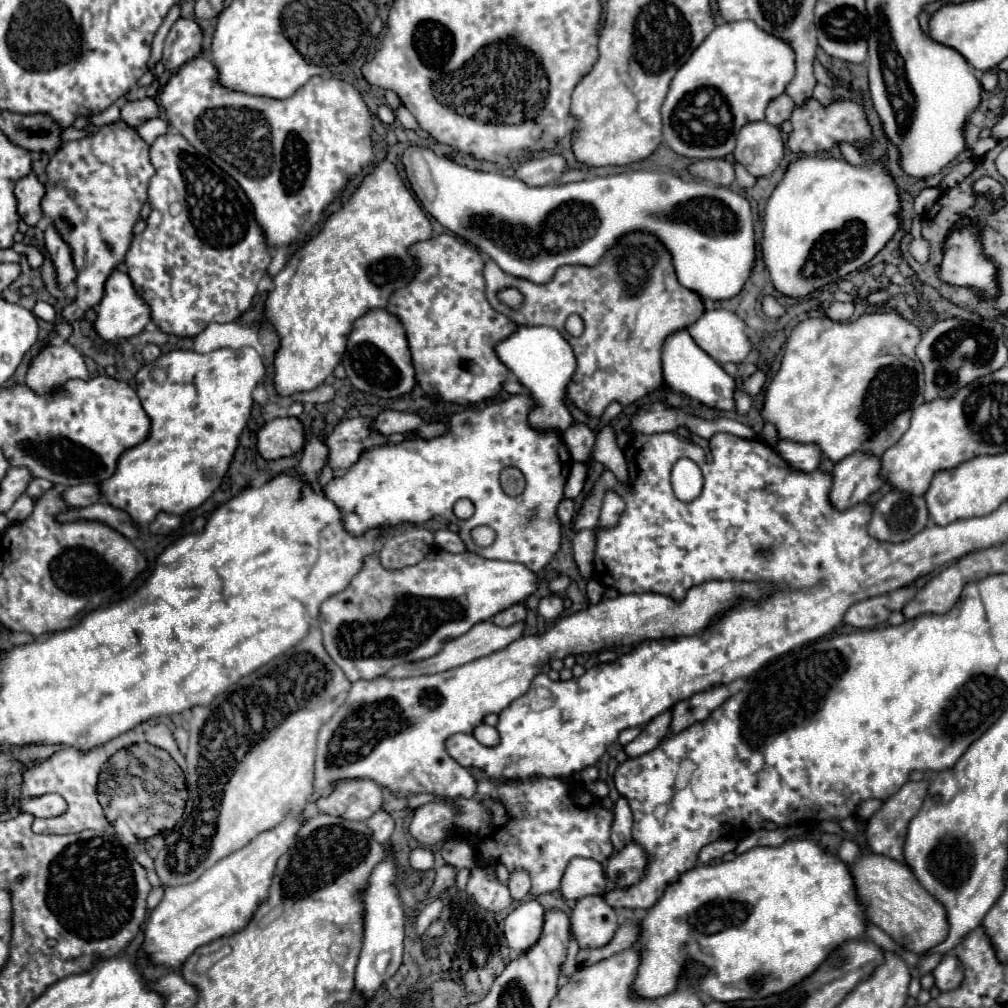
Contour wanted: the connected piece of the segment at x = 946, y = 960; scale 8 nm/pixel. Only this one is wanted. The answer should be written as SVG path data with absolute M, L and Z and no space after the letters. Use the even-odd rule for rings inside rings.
M944 955L938 967L934 969L934 979L940 991L958 989L964 981L964 971L960 967L960 961L954 955Z

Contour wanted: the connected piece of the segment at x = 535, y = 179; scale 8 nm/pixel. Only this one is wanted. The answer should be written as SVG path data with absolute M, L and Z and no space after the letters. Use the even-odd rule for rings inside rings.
M546 155L534 161L526 161L516 169L516 177L526 185L554 185L566 171L566 159L562 155Z

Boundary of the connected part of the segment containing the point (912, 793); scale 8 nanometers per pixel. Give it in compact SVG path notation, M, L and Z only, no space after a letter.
M908 781L898 793L890 795L882 807L868 819L868 827L866 827L866 839L868 845L874 853L886 855L898 863L904 863L904 839L906 839L906 831L908 831L908 823L912 821L912 817L920 811L922 801L926 797L928 791L928 781Z

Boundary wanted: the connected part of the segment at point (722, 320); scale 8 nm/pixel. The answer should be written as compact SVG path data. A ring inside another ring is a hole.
M726 309L706 311L688 327L688 333L698 347L718 363L742 363L752 349L746 335L746 323L736 313Z

